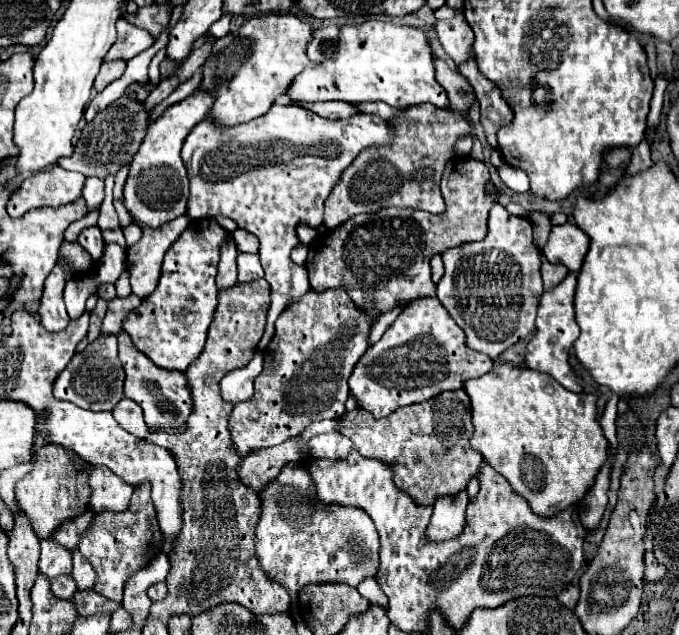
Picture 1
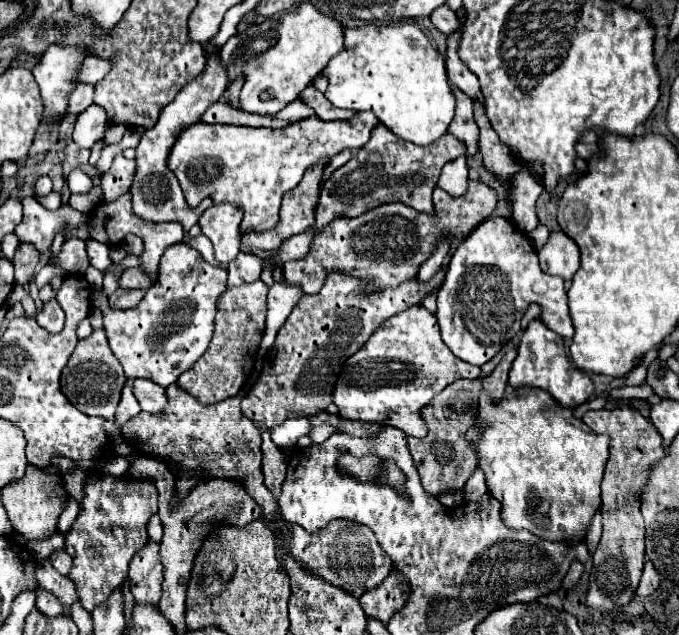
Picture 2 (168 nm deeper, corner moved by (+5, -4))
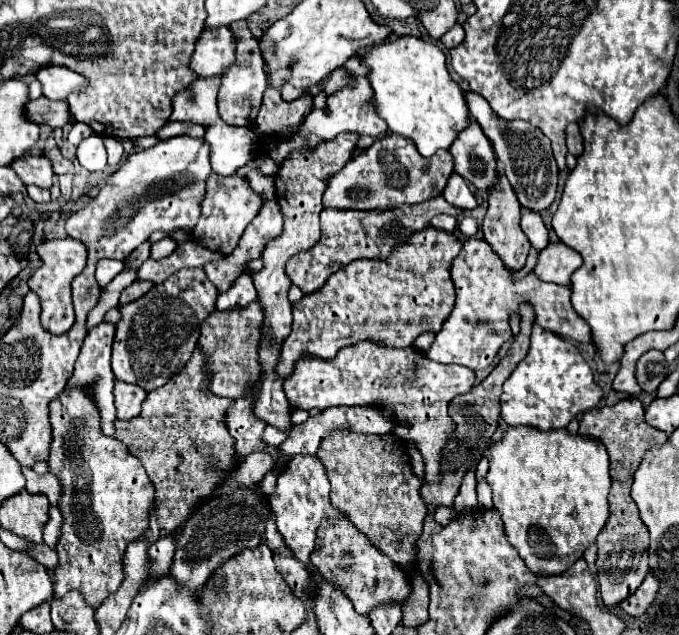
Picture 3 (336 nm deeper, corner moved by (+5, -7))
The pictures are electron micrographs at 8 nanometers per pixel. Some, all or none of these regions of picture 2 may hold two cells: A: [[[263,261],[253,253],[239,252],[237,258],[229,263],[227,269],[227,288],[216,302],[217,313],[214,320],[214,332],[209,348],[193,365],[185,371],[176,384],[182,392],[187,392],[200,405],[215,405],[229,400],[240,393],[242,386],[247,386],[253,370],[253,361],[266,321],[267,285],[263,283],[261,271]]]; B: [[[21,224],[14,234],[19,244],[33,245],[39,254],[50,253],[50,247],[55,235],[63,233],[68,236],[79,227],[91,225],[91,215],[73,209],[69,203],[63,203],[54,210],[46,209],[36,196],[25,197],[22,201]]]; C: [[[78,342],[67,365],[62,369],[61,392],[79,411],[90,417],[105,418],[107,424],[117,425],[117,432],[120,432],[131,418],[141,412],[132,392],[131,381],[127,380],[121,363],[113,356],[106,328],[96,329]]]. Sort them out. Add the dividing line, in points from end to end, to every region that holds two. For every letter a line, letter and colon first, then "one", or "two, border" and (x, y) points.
A: two, border (259, 279), (257, 278), (253, 282), (240, 285), (227, 286)
B: one
C: two, border (129, 381), (122, 388), (112, 423)

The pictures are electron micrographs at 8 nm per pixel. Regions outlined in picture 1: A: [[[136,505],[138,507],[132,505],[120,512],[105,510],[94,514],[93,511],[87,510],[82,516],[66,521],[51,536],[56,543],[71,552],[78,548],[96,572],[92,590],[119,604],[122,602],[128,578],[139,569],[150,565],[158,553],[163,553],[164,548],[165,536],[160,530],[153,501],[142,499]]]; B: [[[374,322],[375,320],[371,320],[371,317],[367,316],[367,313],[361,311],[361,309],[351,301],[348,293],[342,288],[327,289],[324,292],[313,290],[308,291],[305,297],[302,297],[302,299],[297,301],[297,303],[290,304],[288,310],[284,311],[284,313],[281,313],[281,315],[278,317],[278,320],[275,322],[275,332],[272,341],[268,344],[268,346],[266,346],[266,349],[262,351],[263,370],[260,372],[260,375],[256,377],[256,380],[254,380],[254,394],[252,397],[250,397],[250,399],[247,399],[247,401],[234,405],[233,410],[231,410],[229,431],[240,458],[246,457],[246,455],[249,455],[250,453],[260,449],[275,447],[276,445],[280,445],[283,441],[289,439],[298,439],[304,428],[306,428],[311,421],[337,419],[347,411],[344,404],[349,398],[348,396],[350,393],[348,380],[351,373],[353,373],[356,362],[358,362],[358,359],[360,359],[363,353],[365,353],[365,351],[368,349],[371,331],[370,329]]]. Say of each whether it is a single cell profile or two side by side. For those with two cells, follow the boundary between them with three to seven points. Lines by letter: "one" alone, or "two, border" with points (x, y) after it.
A: two, border (94, 514), (87, 527), (81, 533), (76, 545), (77, 547)
B: one

